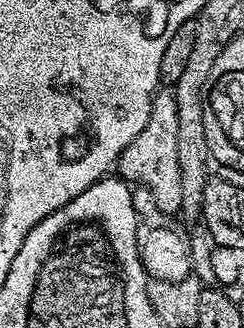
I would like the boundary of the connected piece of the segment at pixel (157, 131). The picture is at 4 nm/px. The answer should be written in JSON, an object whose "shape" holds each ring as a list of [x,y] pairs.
{"shape":[[[160,89],[155,92],[151,100],[149,122],[120,153],[117,171],[128,184],[148,187],[166,215],[175,215],[182,208],[181,165],[177,161],[177,101],[174,90]]]}

